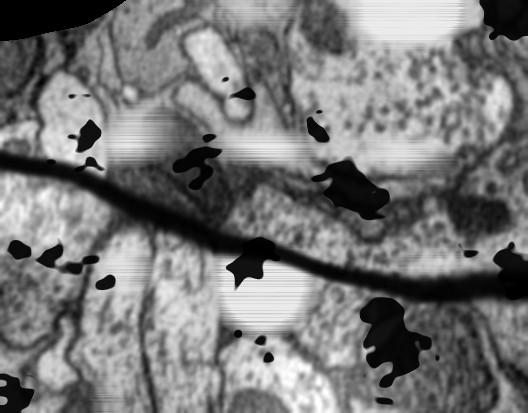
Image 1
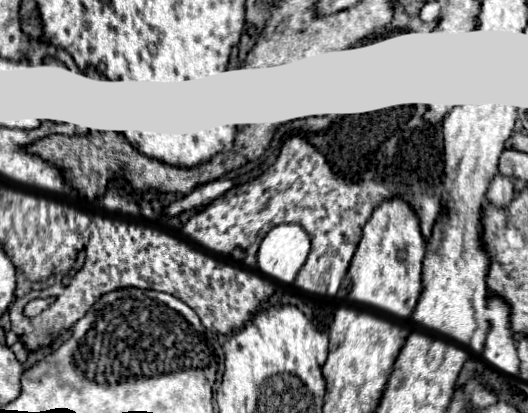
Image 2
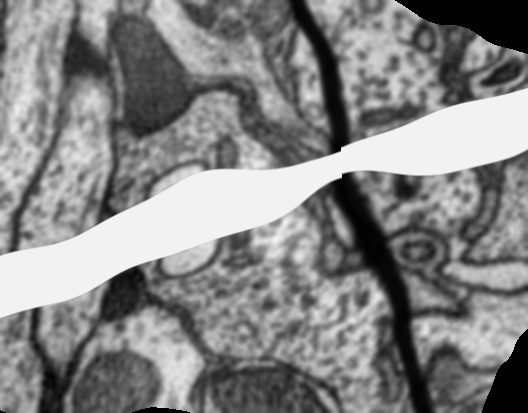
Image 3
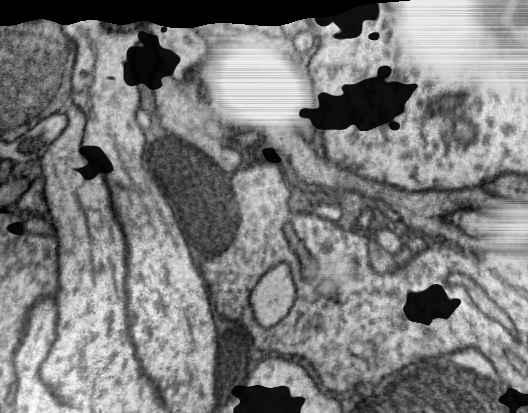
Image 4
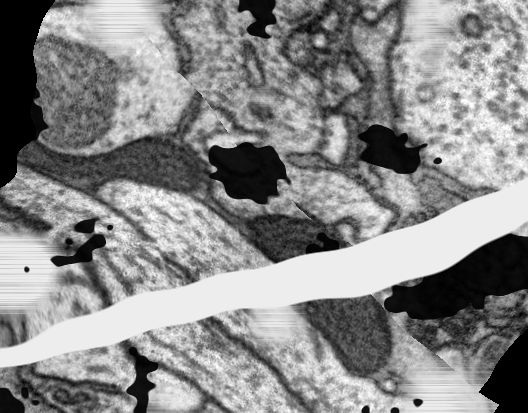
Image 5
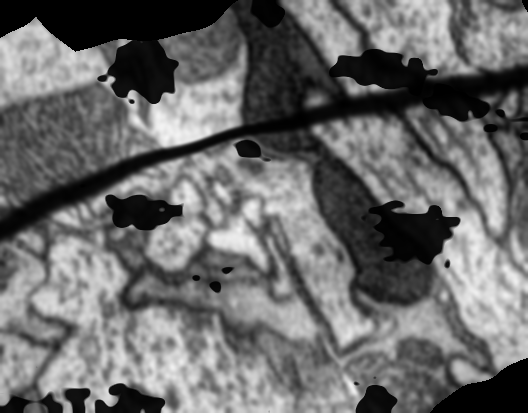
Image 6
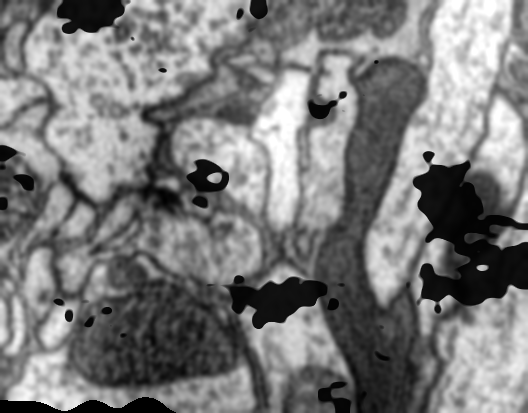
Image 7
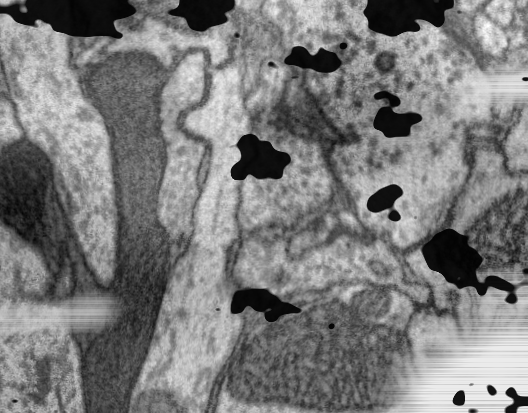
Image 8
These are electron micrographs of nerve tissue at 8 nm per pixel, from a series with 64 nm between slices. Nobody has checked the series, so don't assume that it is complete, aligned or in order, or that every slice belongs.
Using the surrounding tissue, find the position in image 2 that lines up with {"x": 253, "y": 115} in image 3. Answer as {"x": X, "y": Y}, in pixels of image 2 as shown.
{"x": 264, "y": 155}

